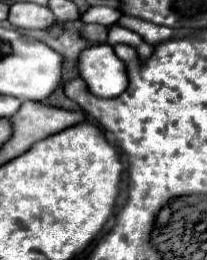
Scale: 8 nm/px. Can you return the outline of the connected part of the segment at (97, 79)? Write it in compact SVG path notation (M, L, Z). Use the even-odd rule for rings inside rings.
M107 43L83 49L77 69L79 77L87 83L89 93L95 97L115 99L127 89L125 65Z

